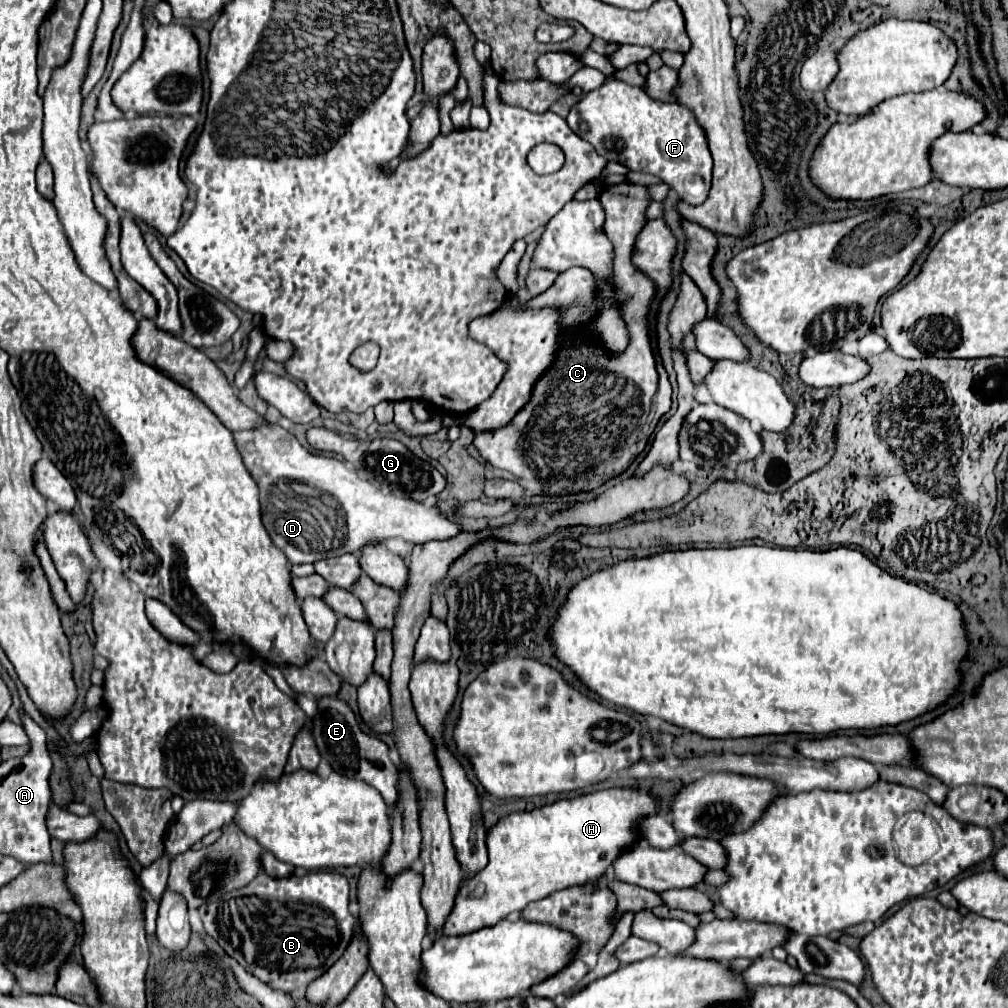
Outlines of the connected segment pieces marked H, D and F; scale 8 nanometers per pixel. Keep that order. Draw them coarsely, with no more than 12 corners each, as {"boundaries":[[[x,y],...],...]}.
{"boundaries":[[[643,790],[513,812],[487,830],[443,936],[605,874],[655,812]],[[279,424],[233,432],[291,564],[461,526]],[[607,80],[569,112],[605,160],[687,204],[711,186],[693,114]]]}

